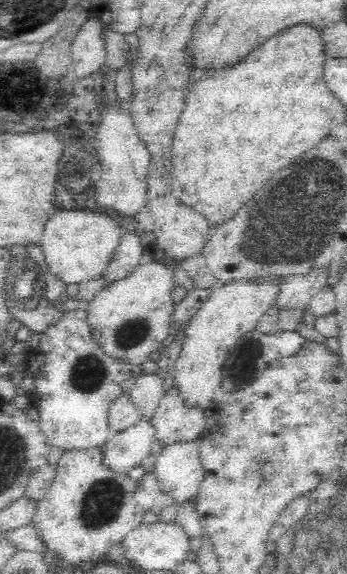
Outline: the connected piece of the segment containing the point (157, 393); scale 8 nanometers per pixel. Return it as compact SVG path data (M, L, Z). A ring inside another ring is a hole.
M141 375L135 378L129 400L144 418L154 414L164 396L163 380L156 375Z

